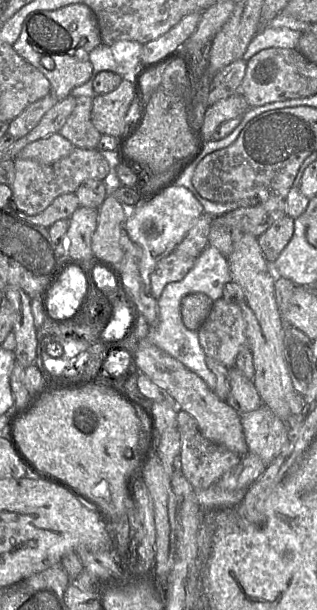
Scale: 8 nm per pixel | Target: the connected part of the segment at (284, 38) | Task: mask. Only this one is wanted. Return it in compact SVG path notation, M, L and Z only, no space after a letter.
M266 27L257 32L242 58L248 62L258 52L272 47L296 49L300 35L299 31L285 27Z

